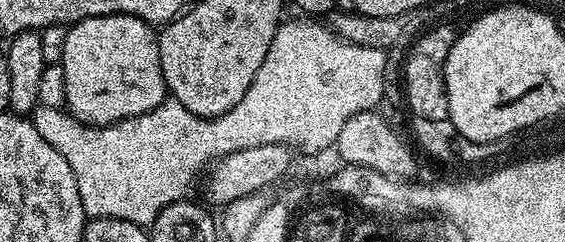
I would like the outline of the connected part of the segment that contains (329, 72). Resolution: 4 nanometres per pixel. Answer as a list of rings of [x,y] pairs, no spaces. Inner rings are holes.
[[[282,20],[275,39],[271,39],[271,51],[267,51],[263,67],[259,67],[251,87],[247,87],[247,95],[243,95],[231,111],[218,117],[196,117],[183,107],[183,103],[166,99],[157,109],[143,115],[110,125],[85,125],[64,108],[38,104],[31,114],[35,131],[39,131],[39,135],[67,159],[71,171],[75,171],[75,183],[79,183],[79,199],[83,199],[86,218],[127,219],[136,225],[152,226],[163,207],[186,200],[192,194],[189,192],[193,184],[196,181],[198,184],[202,174],[219,158],[247,147],[263,147],[263,143],[301,145],[302,154],[315,153],[323,147],[336,145],[339,131],[343,131],[343,123],[347,123],[351,115],[376,110],[385,93],[386,50],[349,43],[320,20],[300,20]]]

